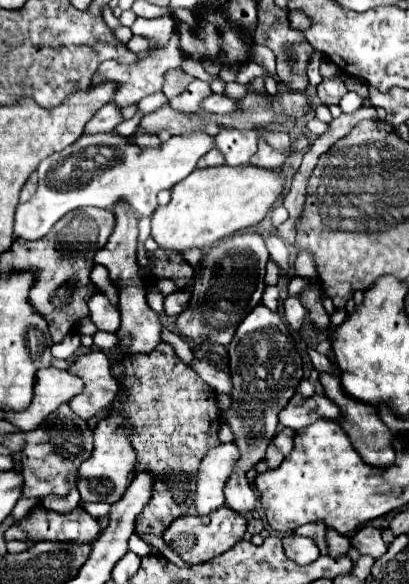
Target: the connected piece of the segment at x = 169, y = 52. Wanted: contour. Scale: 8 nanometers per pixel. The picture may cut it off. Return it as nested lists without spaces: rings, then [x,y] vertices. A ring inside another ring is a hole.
[[[174,30],[172,32],[172,38],[162,44],[162,46],[154,46],[150,50],[150,54],[146,58],[140,58],[136,64],[120,64],[116,60],[106,60],[98,66],[98,72],[96,72],[96,80],[102,82],[102,80],[116,80],[120,82],[120,88],[116,90],[116,96],[114,96],[114,102],[120,106],[120,108],[126,108],[134,102],[140,102],[144,96],[150,96],[154,92],[160,92],[162,90],[162,84],[164,84],[164,74],[168,70],[174,70],[174,68],[180,68],[184,60],[184,52],[180,48],[180,32]]]

